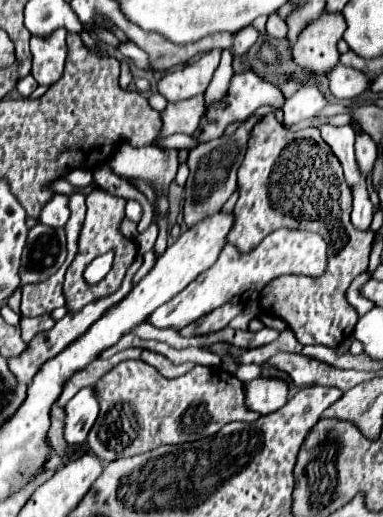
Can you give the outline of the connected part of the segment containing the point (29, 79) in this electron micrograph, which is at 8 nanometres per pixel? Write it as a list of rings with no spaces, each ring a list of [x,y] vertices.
[[[27,75],[27,77],[23,77],[23,79],[17,83],[17,91],[19,91],[19,95],[23,95],[23,97],[29,97],[35,87],[37,87],[37,81],[33,79],[33,75]]]

